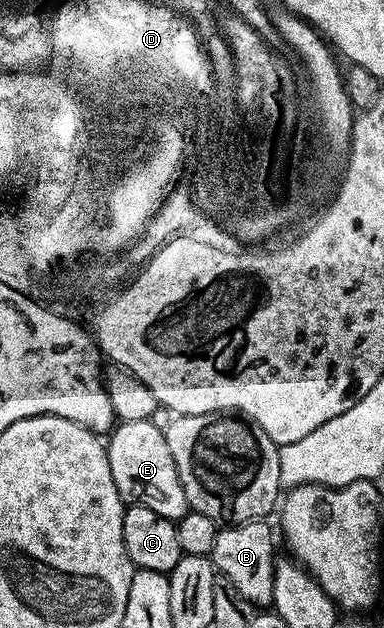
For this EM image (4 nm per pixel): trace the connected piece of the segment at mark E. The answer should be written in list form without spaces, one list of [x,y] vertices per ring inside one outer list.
[[[148,420],[148,421],[144,421],[144,422],[124,422],[124,421],[122,421],[120,424],[114,425],[111,433],[108,435],[108,438],[107,438],[109,463],[111,464],[111,477],[115,479],[115,488],[119,488],[119,496],[121,497],[122,502],[124,502],[126,504],[132,504],[135,506],[142,506],[143,508],[151,508],[151,512],[159,512],[159,516],[163,516],[167,520],[171,520],[172,522],[176,523],[179,519],[181,519],[181,517],[184,514],[190,513],[189,501],[187,500],[187,492],[183,492],[183,484],[179,480],[179,468],[175,468],[175,460],[171,460],[171,448],[167,448],[167,440],[165,439],[164,429],[162,429],[162,427],[160,425],[157,427],[155,423],[156,423],[156,421],[153,421],[153,420]]]

